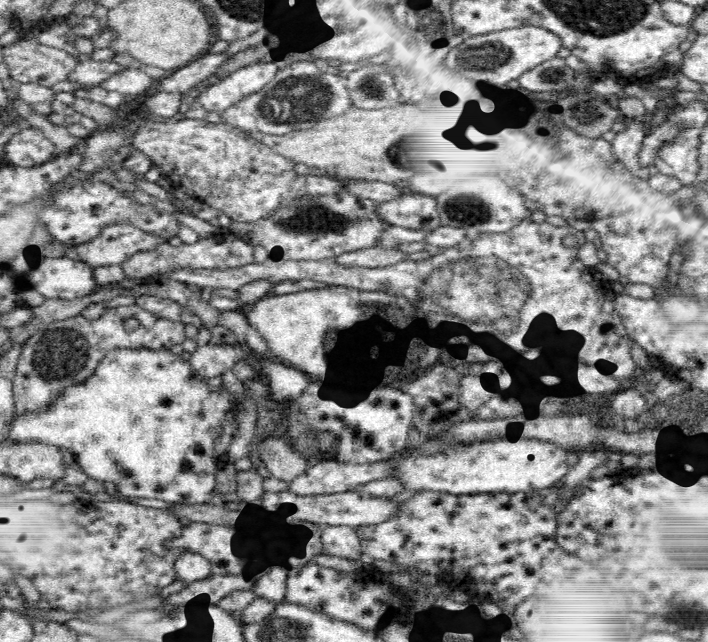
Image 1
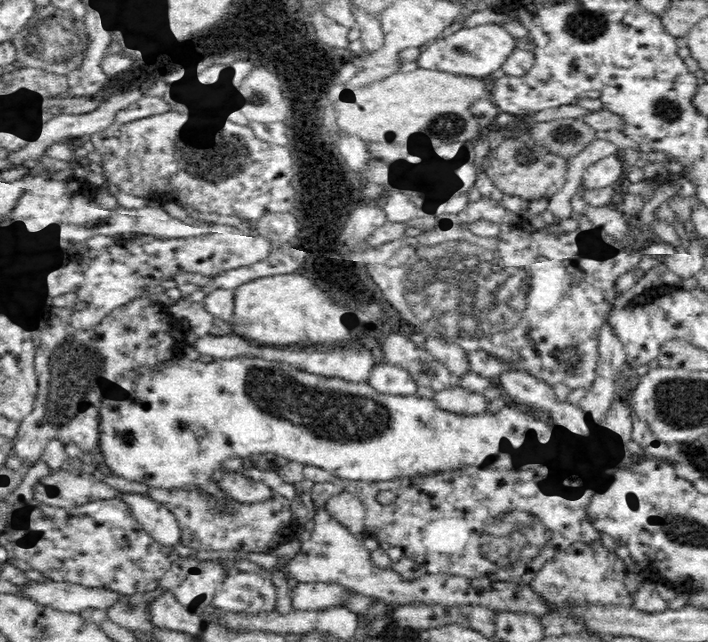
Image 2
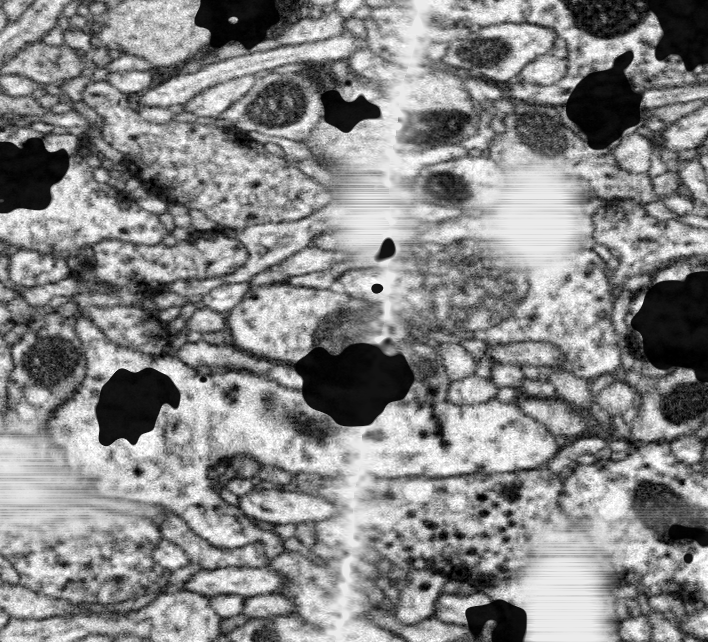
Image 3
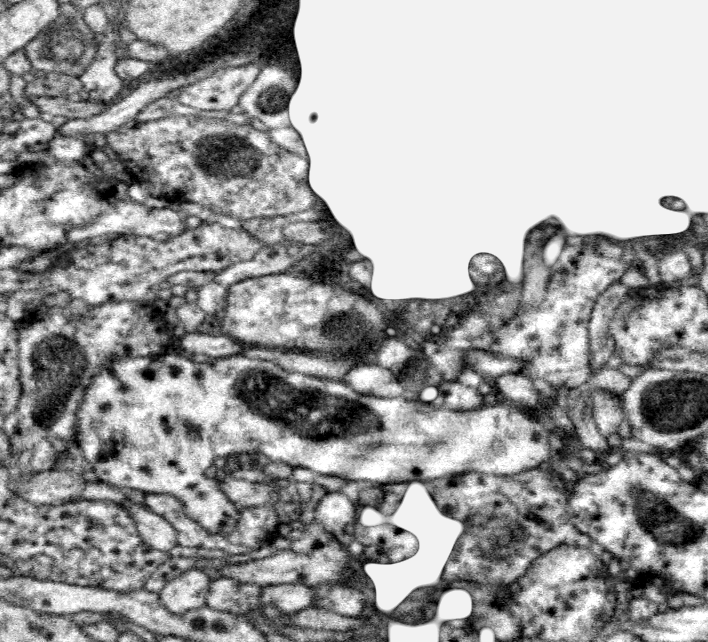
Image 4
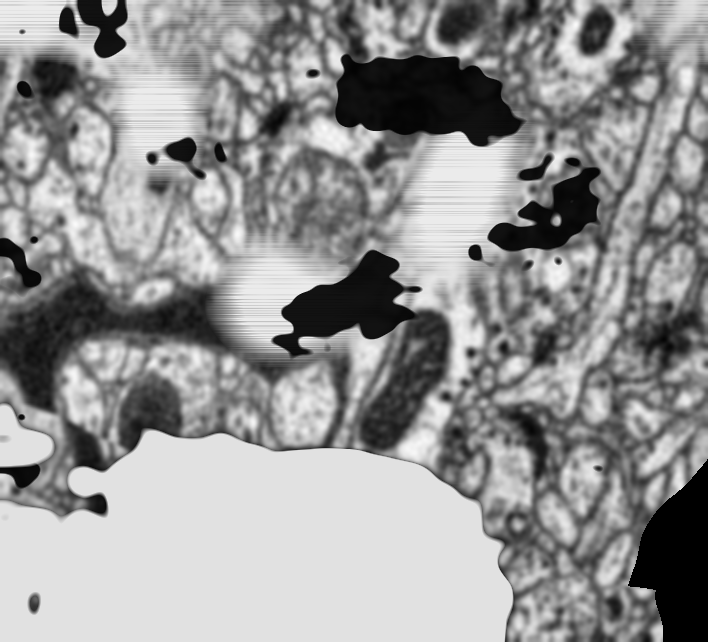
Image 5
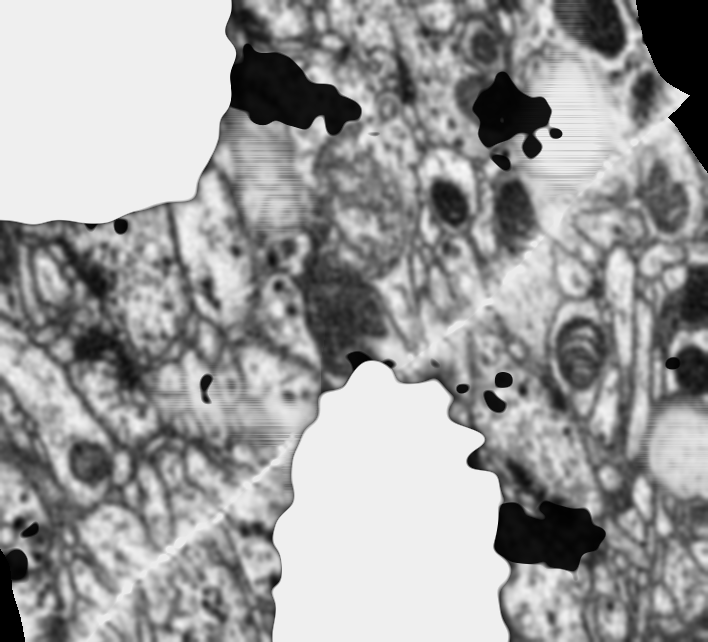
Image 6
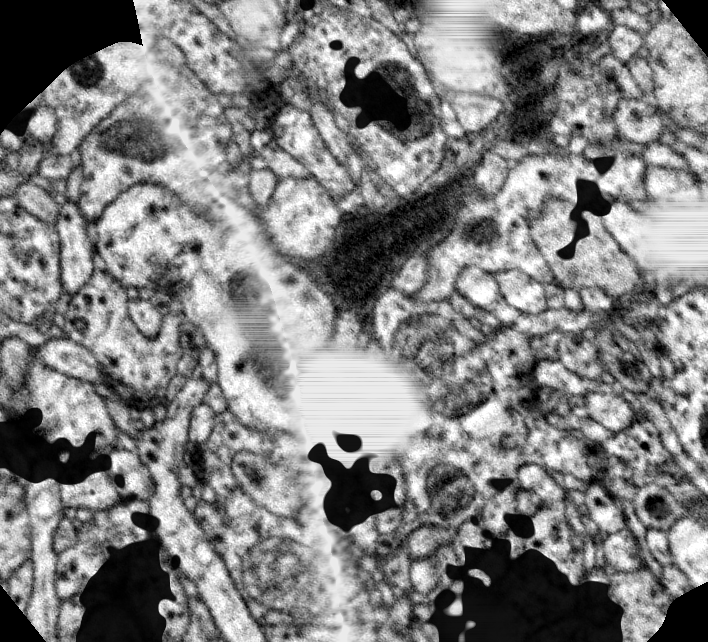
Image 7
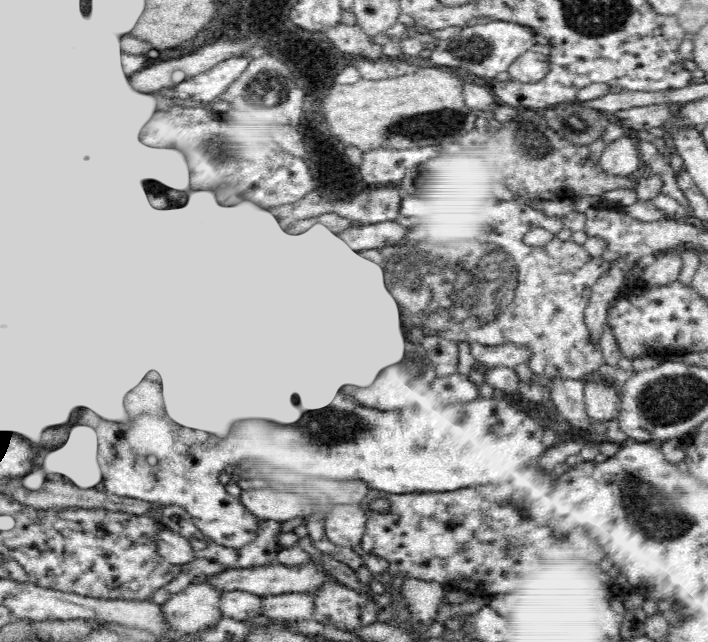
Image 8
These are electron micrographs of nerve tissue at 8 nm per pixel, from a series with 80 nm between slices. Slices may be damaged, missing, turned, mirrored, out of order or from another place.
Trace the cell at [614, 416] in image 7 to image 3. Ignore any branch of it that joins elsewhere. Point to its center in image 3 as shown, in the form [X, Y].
[633, 155]

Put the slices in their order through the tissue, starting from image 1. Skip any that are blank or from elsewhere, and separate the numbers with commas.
1, 6, 3, 8, 4, 2, 5, 7

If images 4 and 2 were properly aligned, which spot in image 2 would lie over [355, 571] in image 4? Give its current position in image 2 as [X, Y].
[368, 573]

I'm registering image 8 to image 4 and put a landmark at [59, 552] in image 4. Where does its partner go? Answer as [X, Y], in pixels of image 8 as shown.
[68, 560]

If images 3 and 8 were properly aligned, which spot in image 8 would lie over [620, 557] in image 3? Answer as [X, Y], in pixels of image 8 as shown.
[630, 571]

